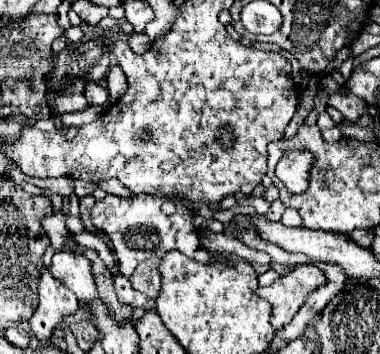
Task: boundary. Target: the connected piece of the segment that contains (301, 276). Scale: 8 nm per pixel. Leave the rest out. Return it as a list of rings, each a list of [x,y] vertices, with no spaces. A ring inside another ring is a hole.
[[[301,264],[295,266],[289,274],[275,280],[271,286],[259,288],[257,294],[271,302],[273,314],[271,324],[275,330],[279,326],[285,326],[293,320],[293,316],[299,312],[299,308],[305,304],[307,296],[315,292],[319,286],[325,286],[329,282],[325,274],[313,266],[313,264]]]

